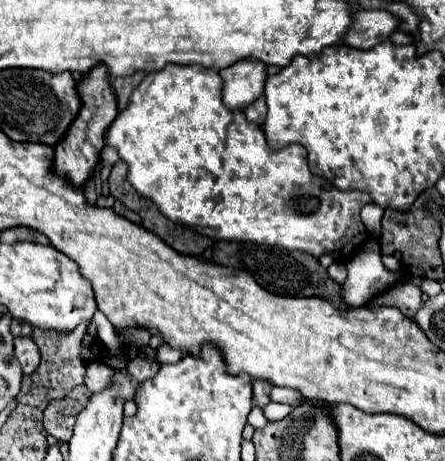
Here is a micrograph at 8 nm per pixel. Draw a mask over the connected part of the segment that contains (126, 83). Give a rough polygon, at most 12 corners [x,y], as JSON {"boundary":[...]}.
{"boundary":[[143,72],[113,78],[119,110],[129,104],[131,92],[145,78]]}

